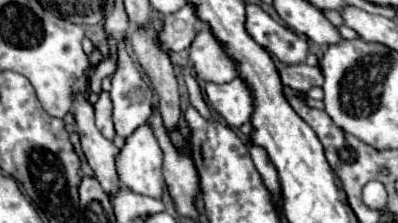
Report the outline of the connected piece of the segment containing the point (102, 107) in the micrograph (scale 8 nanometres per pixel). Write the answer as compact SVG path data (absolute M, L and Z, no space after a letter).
M106 91L100 93L100 99L94 105L96 109L96 125L102 131L102 135L110 141L116 139L116 131L114 131L114 123L112 123L112 105L110 105L110 95Z

